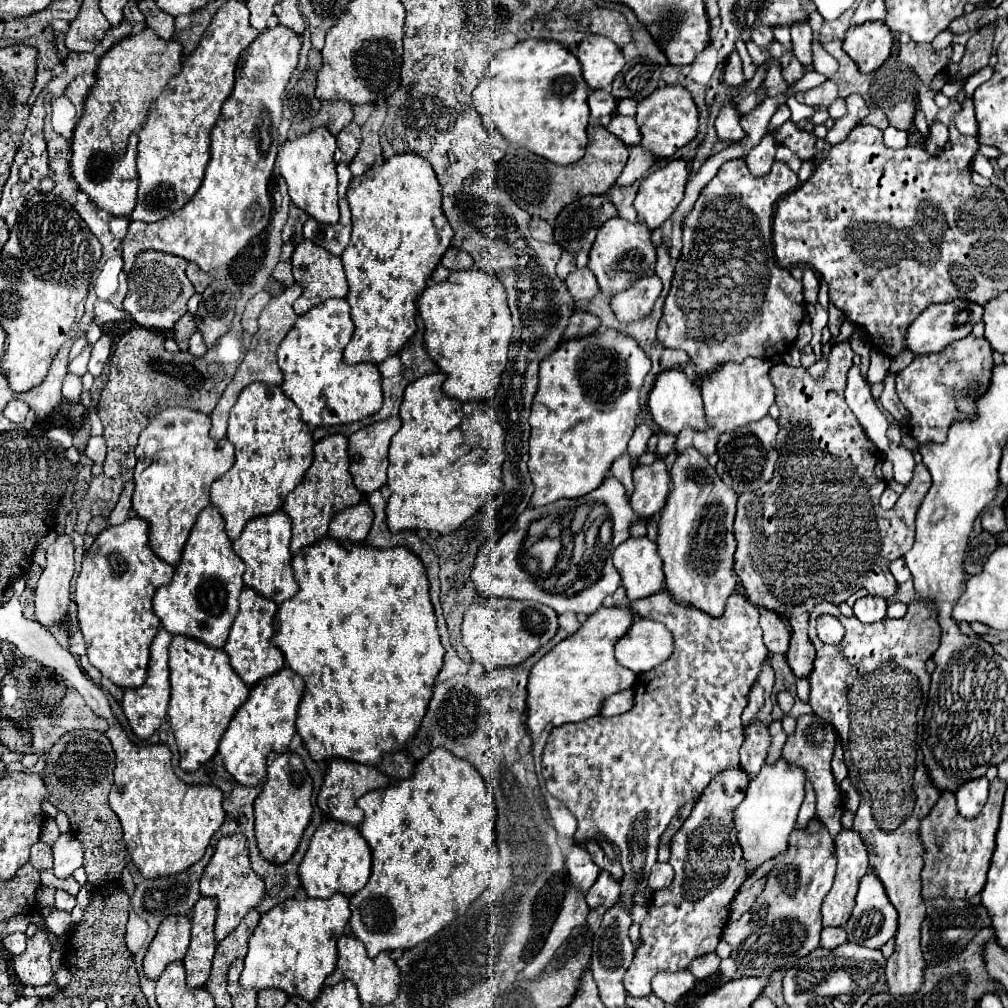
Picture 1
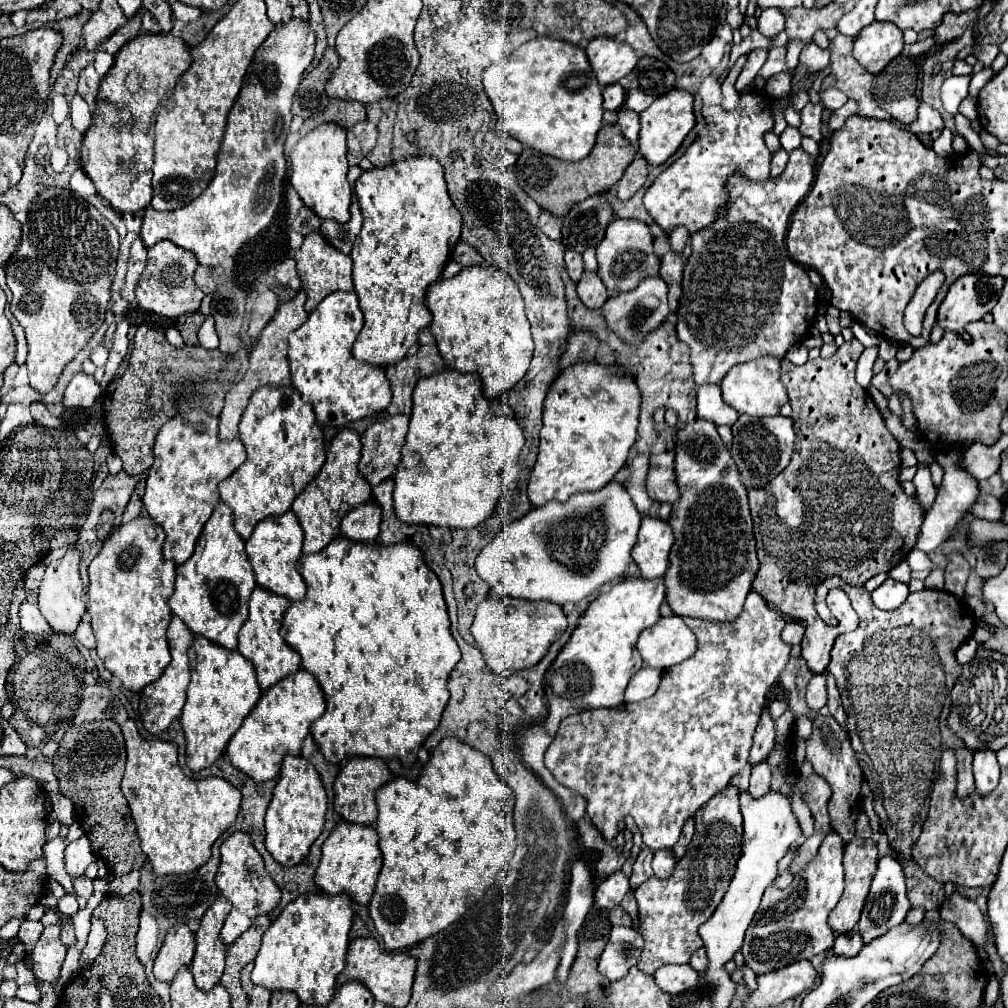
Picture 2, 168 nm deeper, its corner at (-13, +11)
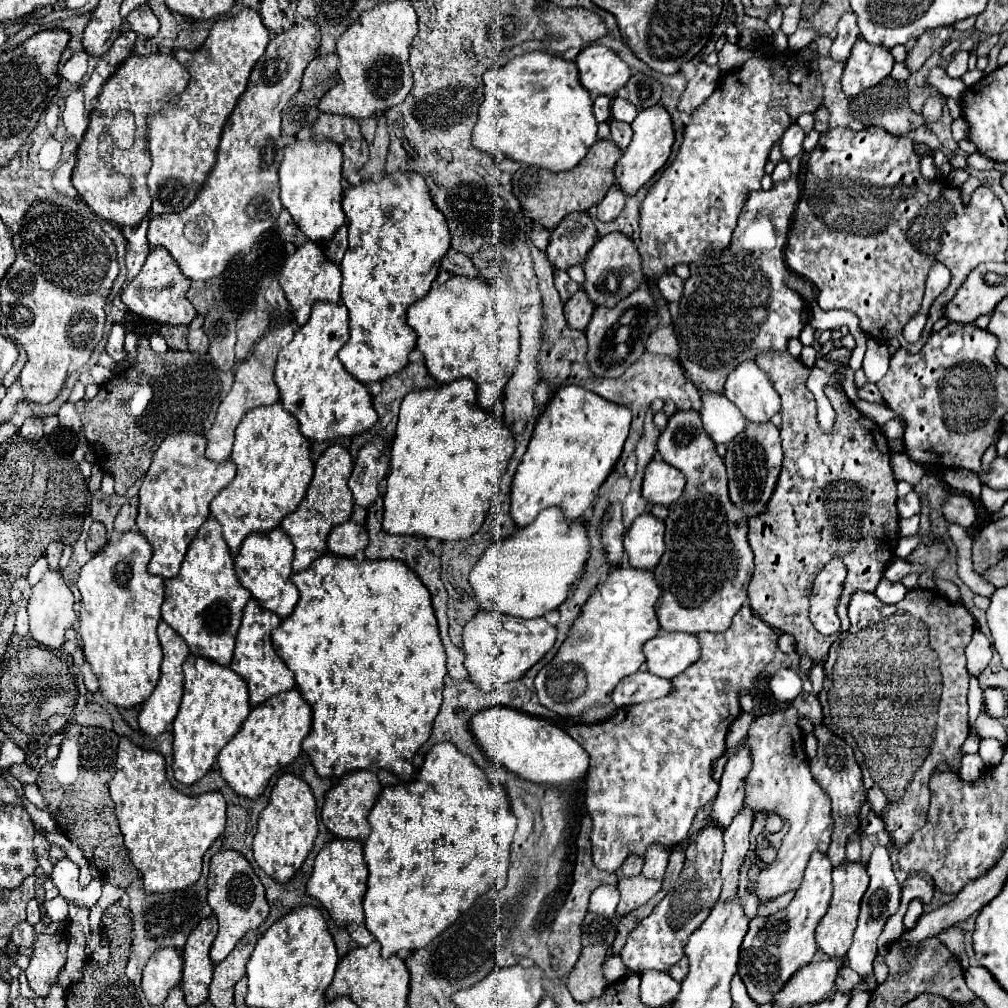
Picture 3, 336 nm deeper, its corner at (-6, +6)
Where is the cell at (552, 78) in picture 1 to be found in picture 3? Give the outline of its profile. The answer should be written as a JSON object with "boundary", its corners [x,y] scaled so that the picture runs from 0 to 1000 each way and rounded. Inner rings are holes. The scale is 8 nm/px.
{"boundary":[[[528,51],[506,59],[496,68],[486,68],[480,72],[480,100],[468,130],[468,142],[472,148],[490,156],[506,156],[516,162],[556,172],[569,168],[581,156],[585,144],[591,140],[591,124],[593,122],[587,112],[587,98],[573,78],[571,63],[542,51]]]}

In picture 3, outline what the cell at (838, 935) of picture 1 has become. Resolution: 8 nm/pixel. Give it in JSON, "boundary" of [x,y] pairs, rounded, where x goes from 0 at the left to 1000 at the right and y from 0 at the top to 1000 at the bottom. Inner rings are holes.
{"boundary":[[[837,957],[829,967],[829,979],[833,983],[845,983],[847,977],[853,975],[853,973],[855,973],[855,969],[849,963],[845,963],[841,957]]]}

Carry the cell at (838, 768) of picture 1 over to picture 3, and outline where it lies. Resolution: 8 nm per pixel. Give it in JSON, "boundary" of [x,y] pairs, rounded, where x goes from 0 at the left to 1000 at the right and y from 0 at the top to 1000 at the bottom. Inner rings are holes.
{"boundary":[[[808,658],[806,666],[804,666],[804,676],[808,680],[808,688],[813,689],[813,686],[817,684],[817,658]]]}

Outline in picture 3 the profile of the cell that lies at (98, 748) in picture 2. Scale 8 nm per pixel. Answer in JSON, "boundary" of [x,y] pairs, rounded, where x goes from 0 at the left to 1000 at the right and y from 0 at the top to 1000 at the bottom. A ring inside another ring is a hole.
{"boundary":[[[71,717],[63,725],[58,751],[42,761],[36,779],[46,791],[50,799],[48,805],[56,818],[60,818],[58,822],[81,842],[87,856],[105,876],[125,882],[137,870],[137,862],[127,850],[127,842],[113,809],[113,795],[107,785],[107,777],[115,765],[115,745],[117,729],[113,725]]]}

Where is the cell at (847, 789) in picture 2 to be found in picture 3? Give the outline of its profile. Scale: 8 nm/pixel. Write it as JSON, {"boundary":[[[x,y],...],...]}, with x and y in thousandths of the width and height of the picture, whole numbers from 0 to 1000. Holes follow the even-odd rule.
{"boundary":[[[812,719],[808,721],[808,731],[812,735],[812,747],[808,753],[804,753],[804,763],[810,773],[810,777],[823,789],[825,793],[825,813],[827,813],[827,828],[821,842],[821,850],[825,858],[833,858],[839,854],[839,834],[843,826],[849,826],[853,820],[851,803],[853,797],[859,793],[859,783],[855,779],[855,767],[851,757],[847,755],[845,741],[837,741],[839,737],[829,731],[821,721]]]}

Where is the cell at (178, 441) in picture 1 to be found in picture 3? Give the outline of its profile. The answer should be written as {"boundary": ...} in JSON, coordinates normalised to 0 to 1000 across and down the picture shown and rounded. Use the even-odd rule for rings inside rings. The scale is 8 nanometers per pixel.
{"boundary":[[[185,428],[167,432],[153,449],[151,461],[141,477],[135,521],[147,539],[151,539],[153,551],[147,559],[147,566],[151,570],[159,570],[163,574],[177,570],[188,537],[208,511],[208,497],[234,473],[234,461],[230,455],[218,459],[208,457],[204,455],[202,445],[202,432]]]}

